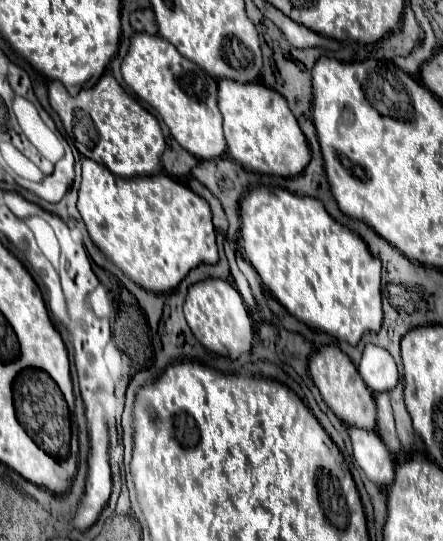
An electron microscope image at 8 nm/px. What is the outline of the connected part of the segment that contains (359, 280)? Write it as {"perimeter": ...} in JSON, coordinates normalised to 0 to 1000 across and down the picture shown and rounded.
{"perimeter":[[[578,346],[542,375],[546,445],[569,494],[619,549],[682,597],[731,612],[767,630],[804,638],[822,616],[853,612],[862,597],[858,497],[826,449],[786,420],[758,412],[709,364],[677,364],[637,346]]]}

